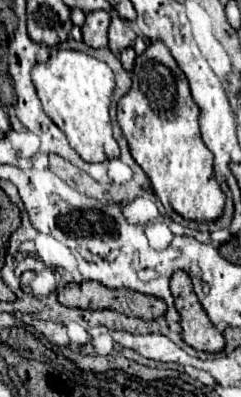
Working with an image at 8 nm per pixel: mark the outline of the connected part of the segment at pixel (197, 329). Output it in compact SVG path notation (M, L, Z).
M176 270L172 274L170 292L174 296L174 306L180 314L182 340L194 350L220 352L224 348L224 336L208 320L192 290L190 276L184 270Z

